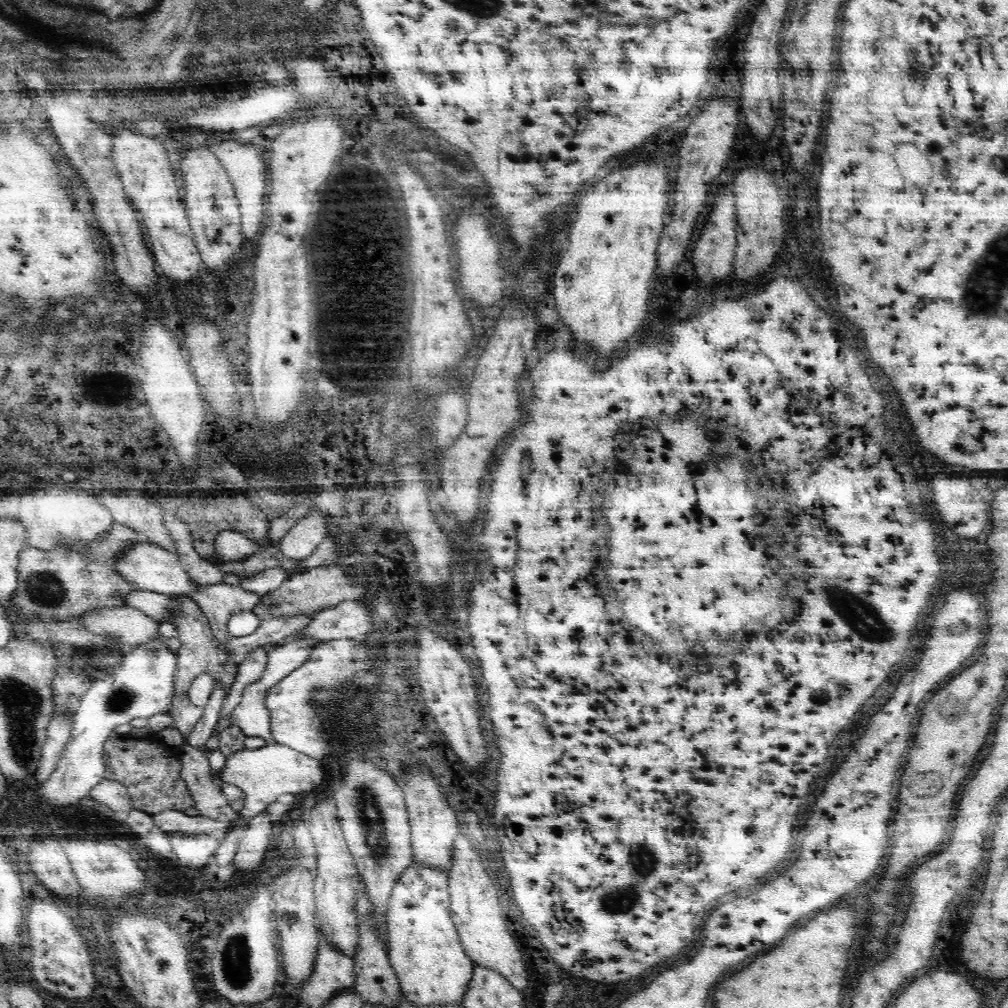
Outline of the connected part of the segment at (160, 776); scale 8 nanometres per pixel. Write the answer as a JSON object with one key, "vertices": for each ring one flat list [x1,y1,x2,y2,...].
{"vertices":[[145,730,126,737,113,735,107,738,103,746,108,760,104,778,124,783,133,808,150,815,165,810,195,808,195,800,181,777,180,749,162,744,157,736,158,733]]}

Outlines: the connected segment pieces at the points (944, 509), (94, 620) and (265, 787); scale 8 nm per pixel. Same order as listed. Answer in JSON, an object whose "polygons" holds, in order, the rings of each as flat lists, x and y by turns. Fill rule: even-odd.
{"polygons":[[[936,474,932,480,934,502,942,520,962,538,978,538,988,524,988,504,964,478]],[[128,604,114,608,96,608,84,614,80,624,100,638,116,637,124,648,132,648,146,641,154,643,164,625,141,610]],[[268,742,267,745,256,749,244,749,228,756,224,768,219,772,219,777,214,777,221,785,234,784,245,794,245,799,240,807,241,818,251,819,253,816,264,812,269,804,276,800,284,800,294,795,310,792,324,782,326,769,322,760,304,755,293,748,282,744]]]}

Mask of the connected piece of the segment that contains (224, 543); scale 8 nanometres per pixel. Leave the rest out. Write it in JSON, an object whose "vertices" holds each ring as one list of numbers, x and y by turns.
{"vertices":[[222,530,218,538,215,538,215,549,219,560,236,562,260,552,262,545,244,537,242,533]]}

